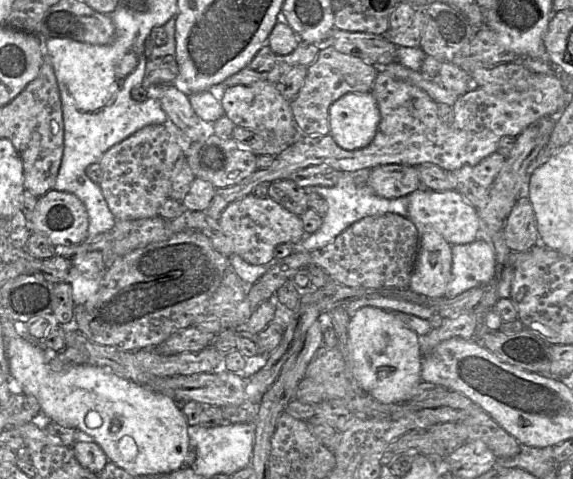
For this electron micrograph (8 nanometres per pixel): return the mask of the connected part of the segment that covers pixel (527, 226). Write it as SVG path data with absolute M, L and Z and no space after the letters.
M520 196L505 226L505 241L511 252L524 252L539 243L537 221L531 201Z

